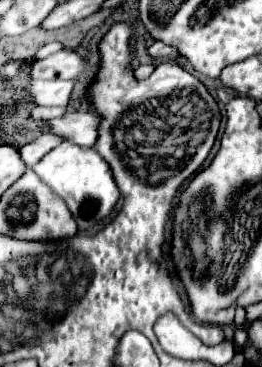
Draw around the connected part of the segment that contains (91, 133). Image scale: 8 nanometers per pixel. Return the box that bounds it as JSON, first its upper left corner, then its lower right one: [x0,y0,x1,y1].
[50,109,100,147]

